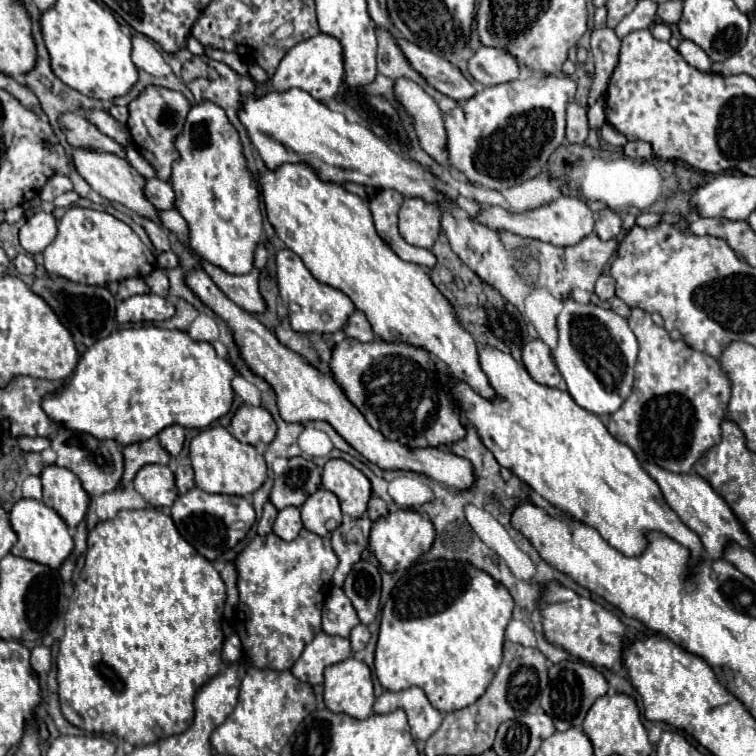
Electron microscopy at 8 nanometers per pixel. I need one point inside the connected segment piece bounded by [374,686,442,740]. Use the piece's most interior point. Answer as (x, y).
(424, 719)

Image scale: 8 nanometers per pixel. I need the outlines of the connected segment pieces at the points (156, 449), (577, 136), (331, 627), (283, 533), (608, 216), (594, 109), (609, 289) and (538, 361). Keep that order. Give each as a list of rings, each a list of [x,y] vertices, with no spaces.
[[[150,438],[138,444],[130,444],[122,448],[122,456],[124,456],[124,476],[120,480],[120,490],[134,478],[134,474],[146,466],[146,464],[168,464],[170,462],[170,454],[160,446],[158,438]]]
[[[570,102],[566,110],[566,138],[572,144],[584,144],[588,138],[588,120],[586,120],[586,108]]]
[[[332,588],[322,608],[322,630],[330,636],[350,636],[350,630],[360,624],[358,614],[342,588]]]
[[[294,506],[282,508],[276,516],[276,522],[274,522],[274,534],[280,536],[282,540],[294,540],[300,530],[302,530],[300,510]]]
[[[604,208],[598,212],[598,220],[596,220],[596,234],[600,240],[610,240],[610,238],[616,238],[622,230],[622,218],[610,210],[610,208]]]
[[[600,98],[594,106],[588,108],[588,120],[590,120],[590,128],[592,130],[600,130],[602,124],[606,122],[604,118],[604,98]]]
[[[602,274],[600,278],[598,278],[598,282],[596,282],[596,294],[600,296],[600,300],[610,300],[612,296],[614,296],[614,280],[612,280],[612,276],[606,276],[606,274]]]
[[[534,338],[534,340],[524,344],[524,348],[522,348],[522,362],[524,362],[528,374],[536,382],[540,382],[544,386],[552,386],[554,388],[562,380],[556,364],[552,364],[550,348],[538,338]]]

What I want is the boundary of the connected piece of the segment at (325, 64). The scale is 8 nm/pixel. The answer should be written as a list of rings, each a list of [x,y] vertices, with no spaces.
[[[318,34],[312,40],[304,40],[296,44],[280,62],[276,74],[272,76],[272,88],[276,92],[286,92],[290,88],[300,88],[310,92],[318,102],[330,102],[344,78],[344,60],[340,42],[328,34]]]

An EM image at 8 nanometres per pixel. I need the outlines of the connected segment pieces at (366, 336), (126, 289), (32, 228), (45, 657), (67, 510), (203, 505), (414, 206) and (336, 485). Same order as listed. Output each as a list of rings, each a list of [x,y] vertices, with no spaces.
[[[354,310],[346,322],[346,326],[342,328],[342,332],[350,338],[356,338],[360,342],[372,342],[374,340],[374,332],[370,322],[366,320],[366,316],[360,310]]]
[[[128,278],[128,280],[122,280],[120,282],[120,288],[118,288],[118,296],[122,300],[130,298],[130,296],[136,296],[136,294],[148,294],[150,288],[146,286],[146,282],[142,278]]]
[[[36,210],[20,226],[20,244],[28,254],[42,252],[56,238],[56,218],[44,210]]]
[[[36,646],[30,652],[30,664],[38,674],[46,674],[50,670],[50,650],[46,646]]]
[[[46,466],[40,474],[42,480],[42,502],[54,508],[62,520],[74,530],[86,516],[88,494],[82,488],[78,476],[60,466]]]
[[[192,488],[174,500],[172,520],[178,528],[178,532],[188,540],[188,544],[192,544],[204,558],[216,560],[226,550],[234,548],[236,542],[248,534],[256,516],[254,516],[252,504],[242,496],[208,494],[200,488]]]
[[[404,198],[398,212],[398,230],[402,238],[420,248],[432,248],[440,232],[440,208],[420,198]]]
[[[342,458],[328,460],[322,472],[322,486],[334,492],[340,500],[340,508],[350,518],[366,514],[366,504],[372,496],[370,480]]]

